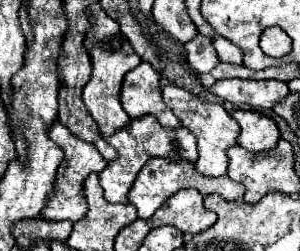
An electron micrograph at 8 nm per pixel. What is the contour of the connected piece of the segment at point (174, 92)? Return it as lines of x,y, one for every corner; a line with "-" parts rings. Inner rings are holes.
173,84
163,88
163,100
173,110
173,114
181,120
181,124
185,128
189,128
197,138
199,158
195,162
195,168
203,176
223,176
223,174
227,174
227,148
237,144
239,124
235,120
231,120
231,116
225,112
225,108
221,104
201,100
199,96
191,94
189,90
183,90
183,88
173,86

